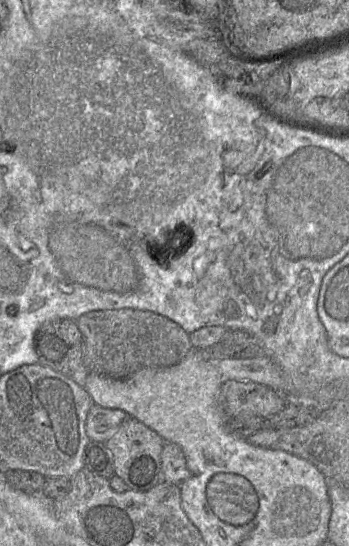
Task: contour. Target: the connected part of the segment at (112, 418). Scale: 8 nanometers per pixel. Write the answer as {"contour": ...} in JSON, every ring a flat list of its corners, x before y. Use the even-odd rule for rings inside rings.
{"contour":[[93,404,86,421,86,433,91,441,106,442,130,416,121,409]]}

